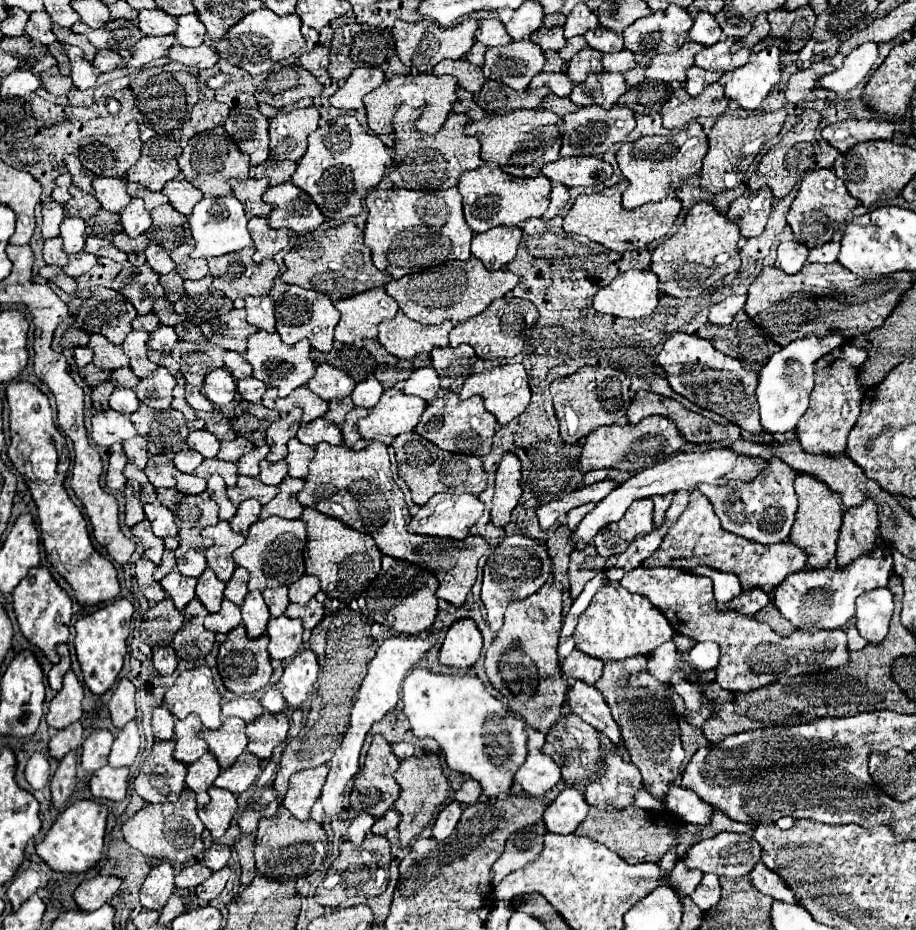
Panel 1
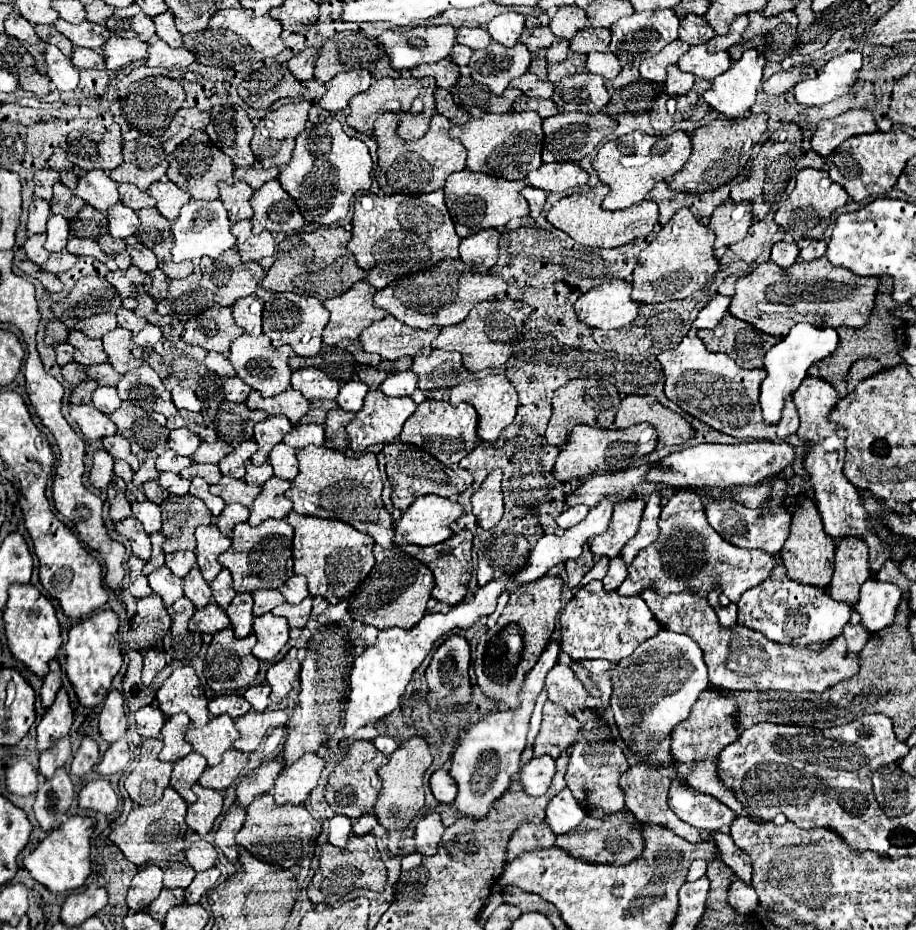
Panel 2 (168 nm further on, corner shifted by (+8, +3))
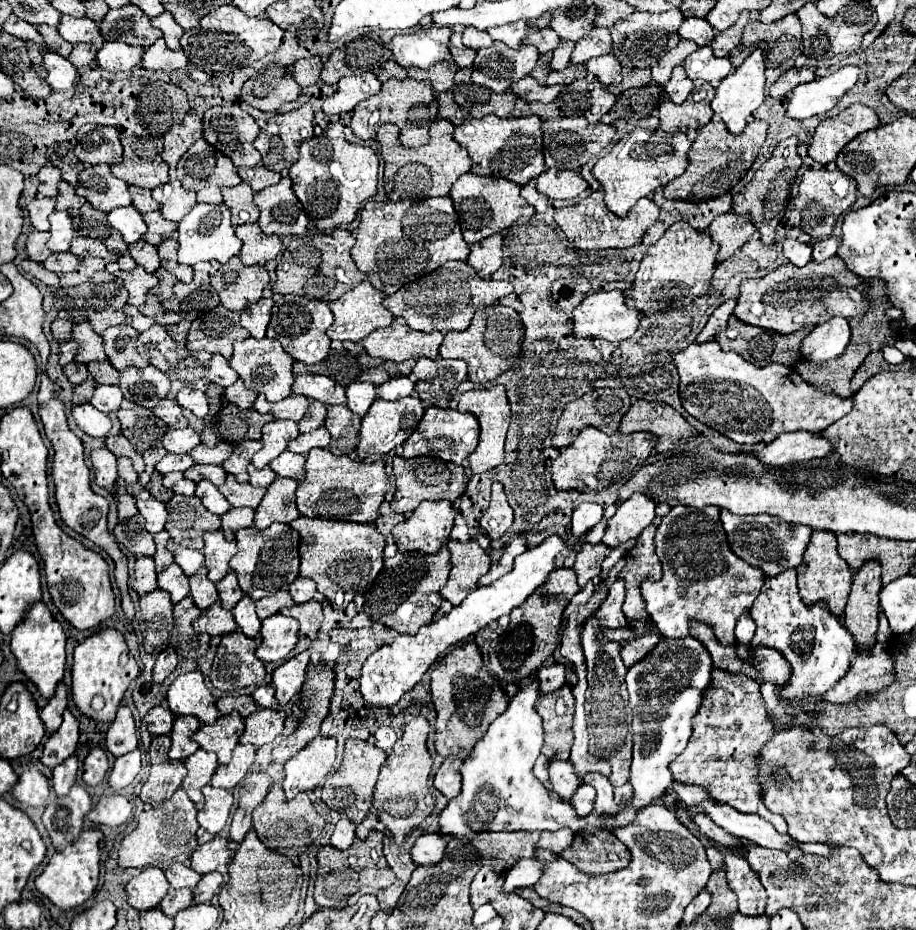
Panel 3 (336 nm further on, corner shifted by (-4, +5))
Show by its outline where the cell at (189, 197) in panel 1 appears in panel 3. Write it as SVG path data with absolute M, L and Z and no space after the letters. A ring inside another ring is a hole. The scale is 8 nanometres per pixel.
M170 179L164 185L152 189L154 201L160 203L160 213L170 221L182 221L184 215L196 205L196 193L182 187L178 179Z

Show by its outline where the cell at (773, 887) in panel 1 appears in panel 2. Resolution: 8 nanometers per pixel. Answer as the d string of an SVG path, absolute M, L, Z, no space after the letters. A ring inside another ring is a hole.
M712 833L712 841L718 847L720 859L734 871L738 877L742 877L746 883L752 879L752 863L744 851L740 851L734 843L732 837L726 833Z

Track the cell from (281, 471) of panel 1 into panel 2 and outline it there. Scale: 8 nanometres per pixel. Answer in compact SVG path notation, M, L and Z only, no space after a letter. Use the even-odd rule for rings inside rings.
M250 461L246 463L246 477L244 477L246 483L250 483L250 485L264 485L270 477L272 477L272 467L268 463L264 463L260 467L254 467Z

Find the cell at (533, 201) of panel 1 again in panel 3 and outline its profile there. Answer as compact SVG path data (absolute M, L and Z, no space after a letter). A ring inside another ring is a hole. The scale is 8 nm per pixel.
M464 173L450 191L450 197L454 201L454 209L458 213L458 223L462 227L464 233L464 241L466 243L476 243L482 241L486 237L490 237L492 233L498 233L506 227L510 227L516 219L520 219L522 215L532 217L534 209L532 205L528 205L524 201L524 197L520 195L520 185L516 185L514 181L508 179L500 179L500 177L480 177L476 173Z

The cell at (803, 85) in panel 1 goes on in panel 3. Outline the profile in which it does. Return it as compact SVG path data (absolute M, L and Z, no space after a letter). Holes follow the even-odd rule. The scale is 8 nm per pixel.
M792 67L790 71L786 71L772 87L770 87L770 95L776 99L784 99L796 85L800 83L808 83L816 77L816 73L808 67Z

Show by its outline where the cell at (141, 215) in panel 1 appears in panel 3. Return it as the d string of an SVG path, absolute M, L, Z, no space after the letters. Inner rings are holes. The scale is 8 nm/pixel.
M132 205L118 207L108 213L108 221L114 229L118 229L126 243L136 243L146 233L146 223L142 219L142 213L136 211Z

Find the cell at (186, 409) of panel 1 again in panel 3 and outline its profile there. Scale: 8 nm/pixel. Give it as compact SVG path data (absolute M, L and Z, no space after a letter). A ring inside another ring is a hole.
M162 399L152 411L156 417L164 419L170 427L188 427L186 417L182 415L182 407L174 399Z

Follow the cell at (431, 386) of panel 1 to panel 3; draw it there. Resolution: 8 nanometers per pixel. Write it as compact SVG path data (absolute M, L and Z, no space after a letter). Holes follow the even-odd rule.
M392 377L388 383L378 387L378 395L386 401L396 401L414 393L416 381L412 377Z

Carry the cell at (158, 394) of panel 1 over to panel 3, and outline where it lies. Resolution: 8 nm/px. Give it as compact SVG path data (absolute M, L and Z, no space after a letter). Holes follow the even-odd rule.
M148 365L144 369L128 367L120 373L120 383L124 397L128 401L134 401L142 407L156 407L160 399L164 399L170 391L170 379L160 369Z

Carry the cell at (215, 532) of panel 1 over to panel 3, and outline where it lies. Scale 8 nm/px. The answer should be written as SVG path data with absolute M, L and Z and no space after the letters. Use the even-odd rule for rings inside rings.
M222 529L204 533L204 557L208 567L208 579L218 583L228 571L228 561L236 553L236 541L226 541Z

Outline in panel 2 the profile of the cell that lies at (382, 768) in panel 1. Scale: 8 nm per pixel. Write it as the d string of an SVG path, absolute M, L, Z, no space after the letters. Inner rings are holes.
M354 741L348 747L346 755L340 759L340 763L334 767L334 771L330 773L328 783L324 787L324 797L332 807L332 811L346 815L350 819L358 819L360 815L370 811L382 787L380 777L376 773L382 763L386 763L386 757L370 741Z

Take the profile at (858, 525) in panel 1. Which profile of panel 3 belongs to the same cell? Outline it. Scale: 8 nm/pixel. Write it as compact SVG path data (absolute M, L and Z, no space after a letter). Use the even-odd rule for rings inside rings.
M876 559L866 561L852 581L852 591L844 609L844 625L850 629L858 649L876 643L878 629L878 589L882 587L882 569Z

